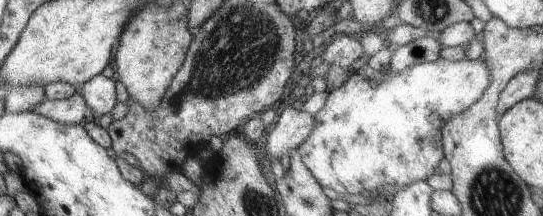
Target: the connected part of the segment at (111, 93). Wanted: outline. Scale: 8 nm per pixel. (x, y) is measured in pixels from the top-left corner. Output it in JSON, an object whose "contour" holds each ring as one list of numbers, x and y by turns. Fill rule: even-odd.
{"contour":[[100,74,100,76,92,78,88,84,84,84,80,92,84,94,92,114,96,114,96,118,104,118,118,104,116,90,118,90,116,82,112,78,106,78,104,74]]}

